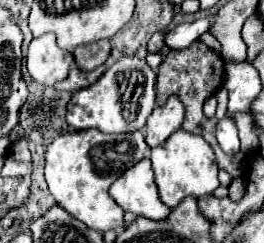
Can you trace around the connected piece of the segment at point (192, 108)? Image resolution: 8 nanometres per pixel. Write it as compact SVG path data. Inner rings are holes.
M194 42L186 50L172 50L164 58L164 62L160 64L158 80L156 80L156 104L162 106L162 104L166 104L166 100L170 96L178 96L180 102L184 104L184 108L186 108L186 118L184 118L184 126L182 128L186 132L190 132L190 134L202 136L212 146L212 150L216 152L218 166L222 170L226 170L232 178L240 178L240 176L244 176L244 160L246 160L246 156L242 152L226 154L224 150L220 150L216 138L214 138L216 120L208 120L202 114L204 100L214 96L222 88L222 84L224 84L224 60L222 60L222 56L218 52L214 52L214 50L210 50L206 44Z

